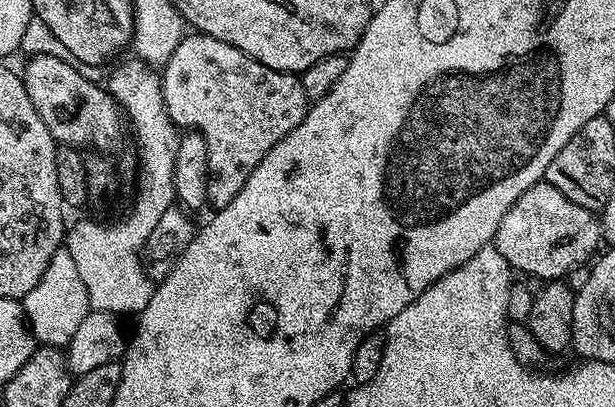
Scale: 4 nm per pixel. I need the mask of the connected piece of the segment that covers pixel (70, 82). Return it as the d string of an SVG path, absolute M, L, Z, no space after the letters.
M30 56L27 61L26 69L21 69L20 75L28 90L28 98L32 98L32 106L36 106L36 114L40 114L40 122L48 126L48 134L52 134L55 145L79 150L90 149L101 154L110 154L108 152L113 148L121 146L124 113L101 83L93 84L84 73L77 72L82 70L62 56Z

